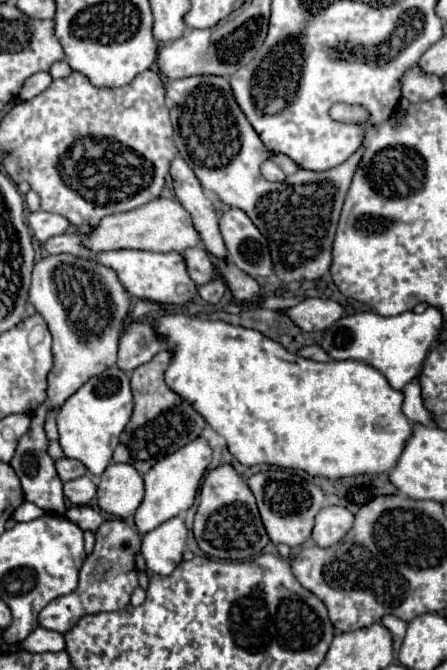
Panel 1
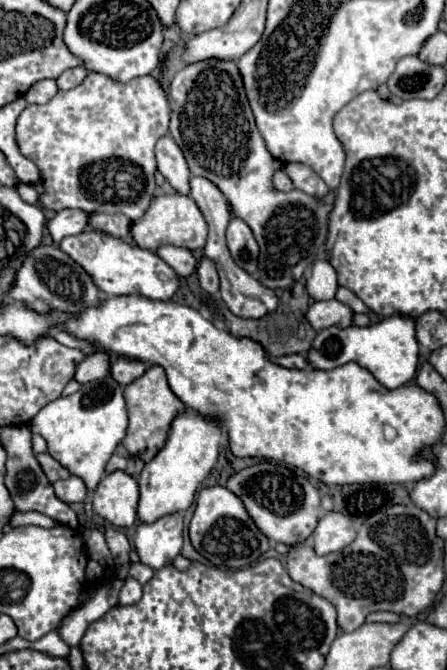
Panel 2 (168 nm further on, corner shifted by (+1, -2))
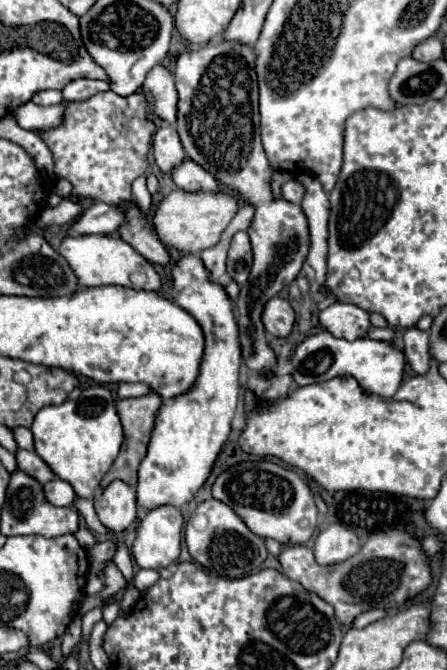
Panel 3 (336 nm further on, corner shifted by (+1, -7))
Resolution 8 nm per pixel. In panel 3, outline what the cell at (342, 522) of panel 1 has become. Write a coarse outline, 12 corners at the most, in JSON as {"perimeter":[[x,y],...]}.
{"perimeter":[[342,524],[316,536],[318,564],[344,562],[360,550],[358,536]]}

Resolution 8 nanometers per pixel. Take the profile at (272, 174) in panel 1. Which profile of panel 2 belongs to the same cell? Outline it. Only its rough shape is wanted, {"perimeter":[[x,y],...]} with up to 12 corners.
{"perimeter":[[280,169],[274,175],[274,187],[278,191],[292,191],[294,183]]}

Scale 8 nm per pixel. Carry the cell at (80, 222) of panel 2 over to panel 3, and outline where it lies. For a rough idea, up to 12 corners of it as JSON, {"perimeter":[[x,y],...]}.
{"perimeter":[[92,204],[68,236],[114,234],[124,222],[118,206]]}

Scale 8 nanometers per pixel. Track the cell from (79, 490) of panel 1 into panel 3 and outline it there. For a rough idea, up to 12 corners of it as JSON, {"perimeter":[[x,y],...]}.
{"perimeter":[[60,478],[44,484],[44,494],[54,506],[72,506],[74,488]]}

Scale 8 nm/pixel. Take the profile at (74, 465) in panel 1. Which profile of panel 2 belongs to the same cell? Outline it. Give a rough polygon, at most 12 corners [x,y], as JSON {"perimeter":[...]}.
{"perimeter":[[48,453],[36,455],[44,475],[50,483],[68,479],[70,471],[64,469]]}

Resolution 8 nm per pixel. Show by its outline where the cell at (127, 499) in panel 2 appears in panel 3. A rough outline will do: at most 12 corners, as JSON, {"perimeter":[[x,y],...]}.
{"perimeter":[[114,480],[94,498],[100,522],[112,532],[136,518],[136,492]]}

